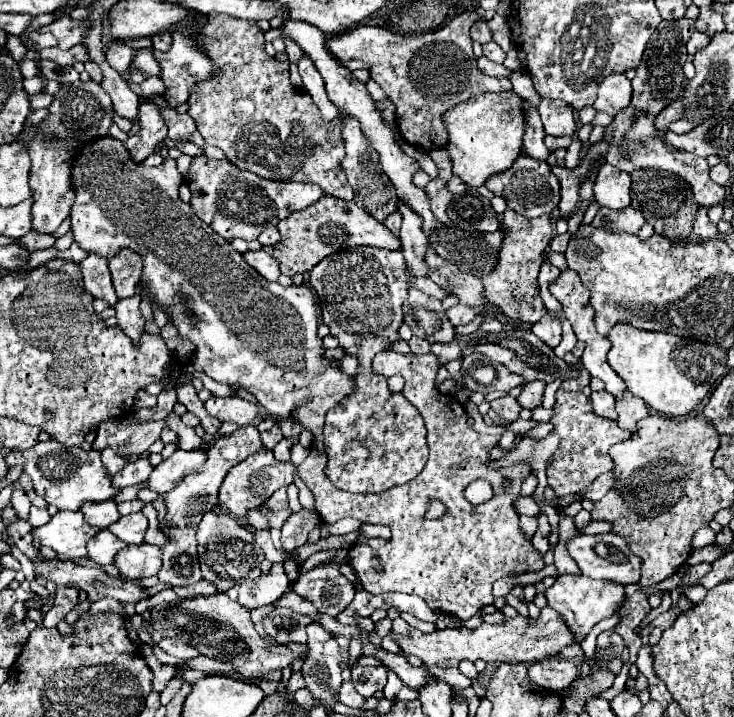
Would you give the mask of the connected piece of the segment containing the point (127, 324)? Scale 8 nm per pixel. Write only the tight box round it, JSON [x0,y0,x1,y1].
[115,295,145,341]

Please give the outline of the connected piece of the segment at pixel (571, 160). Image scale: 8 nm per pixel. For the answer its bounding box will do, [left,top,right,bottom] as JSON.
[565,139,581,169]

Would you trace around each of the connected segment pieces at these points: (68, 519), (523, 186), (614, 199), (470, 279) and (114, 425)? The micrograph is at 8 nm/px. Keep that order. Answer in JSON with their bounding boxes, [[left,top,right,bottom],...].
[[33,511,97,559],[485,153,559,217],[595,163,631,209],[427,247,483,305],[95,417,167,455]]

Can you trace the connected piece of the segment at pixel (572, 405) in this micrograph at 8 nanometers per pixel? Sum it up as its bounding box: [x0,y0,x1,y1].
[547,391,631,497]

